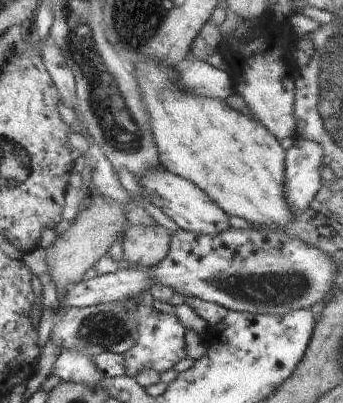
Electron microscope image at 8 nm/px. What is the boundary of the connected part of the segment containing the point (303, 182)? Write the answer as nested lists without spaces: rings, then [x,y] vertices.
[[[296,136],[292,147],[285,151],[284,177],[285,201],[296,214],[309,207],[316,193],[323,187],[322,147],[313,140]]]

